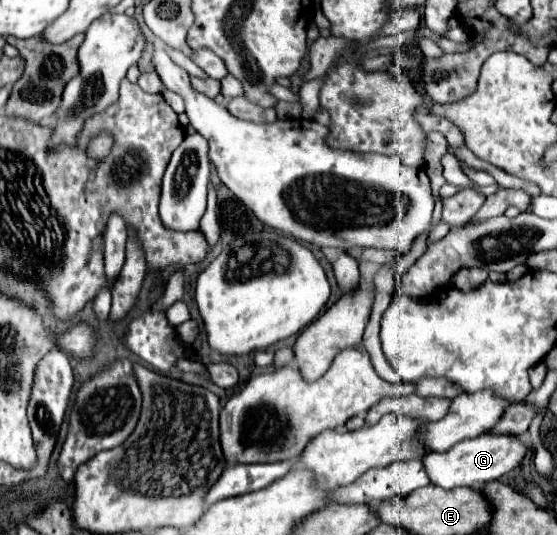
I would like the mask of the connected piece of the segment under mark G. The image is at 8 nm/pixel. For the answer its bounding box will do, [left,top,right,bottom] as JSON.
[421,435,525,489]

